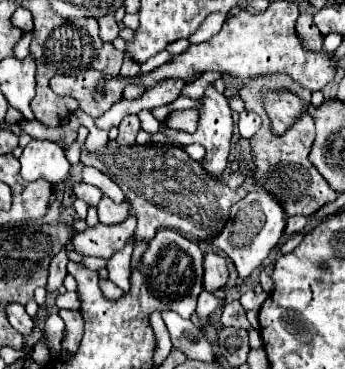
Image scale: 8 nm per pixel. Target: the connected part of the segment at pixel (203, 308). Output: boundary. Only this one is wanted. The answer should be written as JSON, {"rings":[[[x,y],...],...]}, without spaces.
{"rings":[[[202,291],[202,295],[198,297],[198,307],[196,307],[196,315],[200,319],[200,327],[206,329],[208,325],[208,317],[214,313],[214,309],[220,305],[216,295],[210,295],[208,291]]]}

